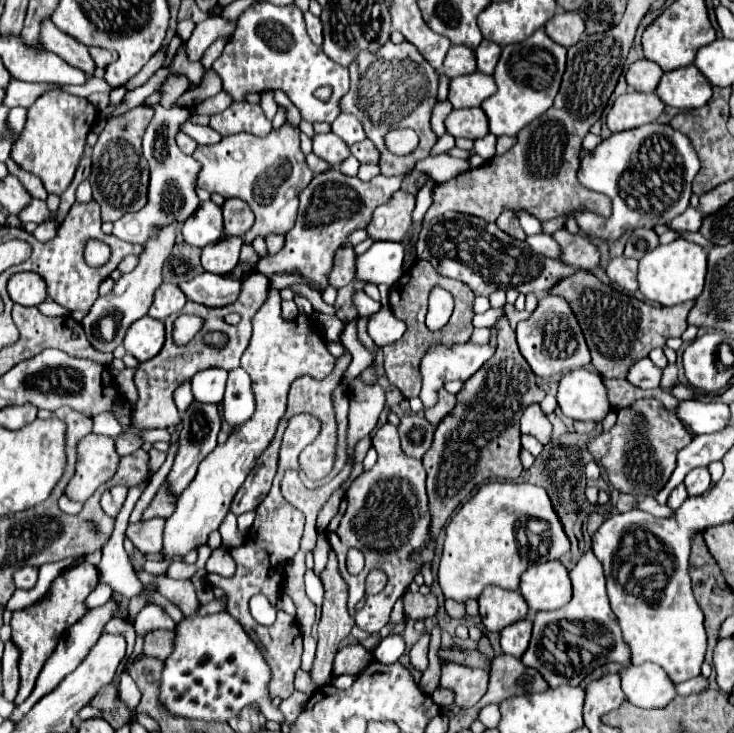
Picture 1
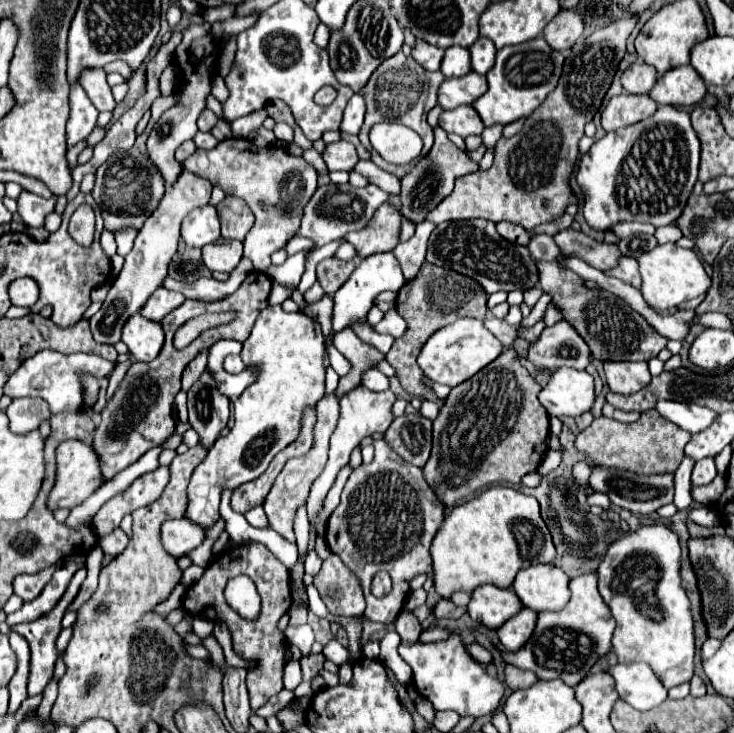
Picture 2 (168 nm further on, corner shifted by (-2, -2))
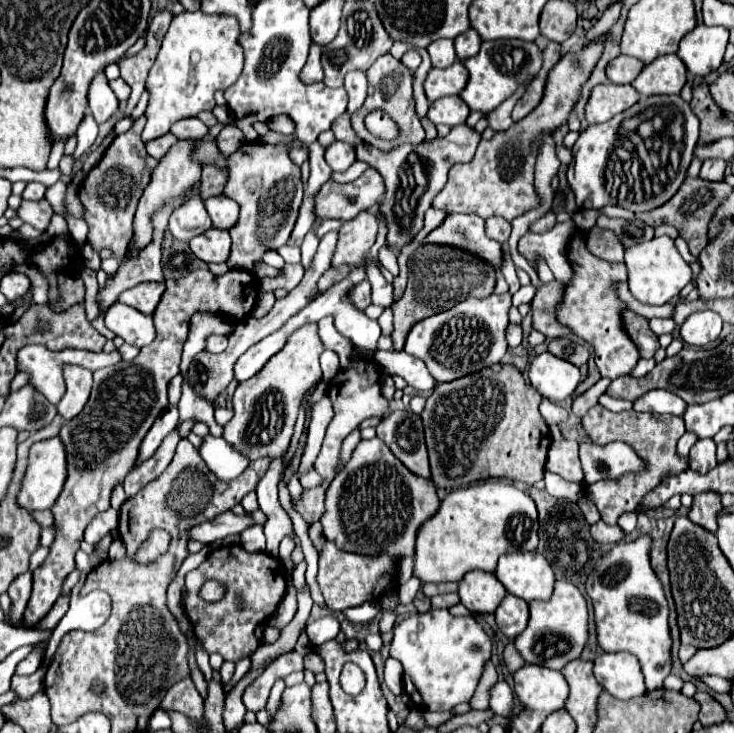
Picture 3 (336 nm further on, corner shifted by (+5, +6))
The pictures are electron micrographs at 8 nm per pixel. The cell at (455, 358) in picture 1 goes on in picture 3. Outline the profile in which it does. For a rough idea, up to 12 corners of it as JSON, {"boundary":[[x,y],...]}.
{"boundary":[[511,294],[417,322],[403,350],[437,382],[507,352]]}

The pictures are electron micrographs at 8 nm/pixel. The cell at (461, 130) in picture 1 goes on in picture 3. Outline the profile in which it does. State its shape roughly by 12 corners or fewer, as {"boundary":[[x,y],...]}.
{"boundary":[[459,96],[439,98],[429,106],[433,124],[463,124],[469,108]]}

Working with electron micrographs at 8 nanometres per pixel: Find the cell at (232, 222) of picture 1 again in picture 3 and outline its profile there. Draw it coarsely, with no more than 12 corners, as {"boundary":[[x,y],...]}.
{"boundary":[[207,198],[213,226],[229,230],[239,218],[237,202]]}

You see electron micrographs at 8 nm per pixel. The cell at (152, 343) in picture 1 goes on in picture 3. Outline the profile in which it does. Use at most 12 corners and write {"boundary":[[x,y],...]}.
{"boundary":[[115,302],[105,326],[127,344],[155,340],[153,318]]}

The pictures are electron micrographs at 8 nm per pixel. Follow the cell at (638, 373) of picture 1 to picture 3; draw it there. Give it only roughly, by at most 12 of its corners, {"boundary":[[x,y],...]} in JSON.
{"boundary":[[567,244],[573,282],[557,318],[593,346],[605,378],[629,376],[639,354],[621,330],[611,284],[625,264]]}

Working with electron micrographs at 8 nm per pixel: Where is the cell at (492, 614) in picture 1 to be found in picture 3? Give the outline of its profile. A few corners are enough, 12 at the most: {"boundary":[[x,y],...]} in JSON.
{"boundary":[[469,572],[459,584],[461,604],[493,614],[507,596],[489,572]]}

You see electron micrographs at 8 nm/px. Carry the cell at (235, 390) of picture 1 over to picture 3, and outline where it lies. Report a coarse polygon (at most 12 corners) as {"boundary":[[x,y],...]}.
{"boundary":[[209,336],[207,352],[221,354],[227,348],[227,336]]}

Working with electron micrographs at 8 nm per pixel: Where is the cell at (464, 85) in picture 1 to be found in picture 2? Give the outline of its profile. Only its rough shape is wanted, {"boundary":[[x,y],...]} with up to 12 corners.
{"boundary":[[476,72],[446,78],[438,90],[438,104],[452,110],[472,104],[488,90]]}

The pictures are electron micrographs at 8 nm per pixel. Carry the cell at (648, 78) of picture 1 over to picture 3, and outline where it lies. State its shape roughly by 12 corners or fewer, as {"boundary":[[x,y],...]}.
{"boundary":[[621,54],[607,66],[613,84],[631,84],[643,64]]}

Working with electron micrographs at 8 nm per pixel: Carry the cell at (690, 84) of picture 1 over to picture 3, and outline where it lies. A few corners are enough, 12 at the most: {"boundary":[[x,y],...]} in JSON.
{"boundary":[[677,54],[647,64],[633,80],[641,96],[679,94],[687,68]]}

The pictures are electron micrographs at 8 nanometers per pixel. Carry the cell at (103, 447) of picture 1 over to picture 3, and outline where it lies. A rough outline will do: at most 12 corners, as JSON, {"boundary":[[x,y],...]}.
{"boundary":[[59,436],[31,446],[19,494],[27,510],[47,510],[67,478]]}

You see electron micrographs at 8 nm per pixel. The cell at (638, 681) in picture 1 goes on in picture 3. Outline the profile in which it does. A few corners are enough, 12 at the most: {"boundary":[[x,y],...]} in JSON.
{"boundary":[[629,652],[597,656],[603,690],[629,700],[647,692]]}

